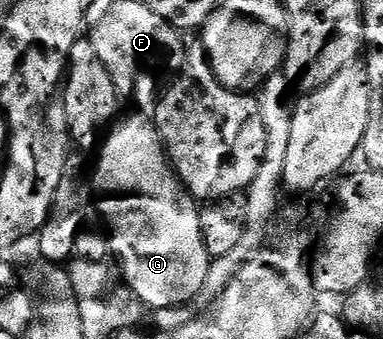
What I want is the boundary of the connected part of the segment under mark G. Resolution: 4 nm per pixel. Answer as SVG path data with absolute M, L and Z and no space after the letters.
M133 114L130 118L123 118L108 131L109 139L107 134L100 143L101 155L97 158L97 171L91 179L96 209L98 206L102 216L109 221L112 253L115 258L117 254L121 261L121 274L125 277L126 284L133 289L132 297L142 307L149 306L148 309L154 311L192 303L192 298L196 299L200 295L207 280L211 261L203 244L201 210L193 195L181 185L181 179L165 153L165 145L161 142L152 117L145 115L144 118L141 114Z

